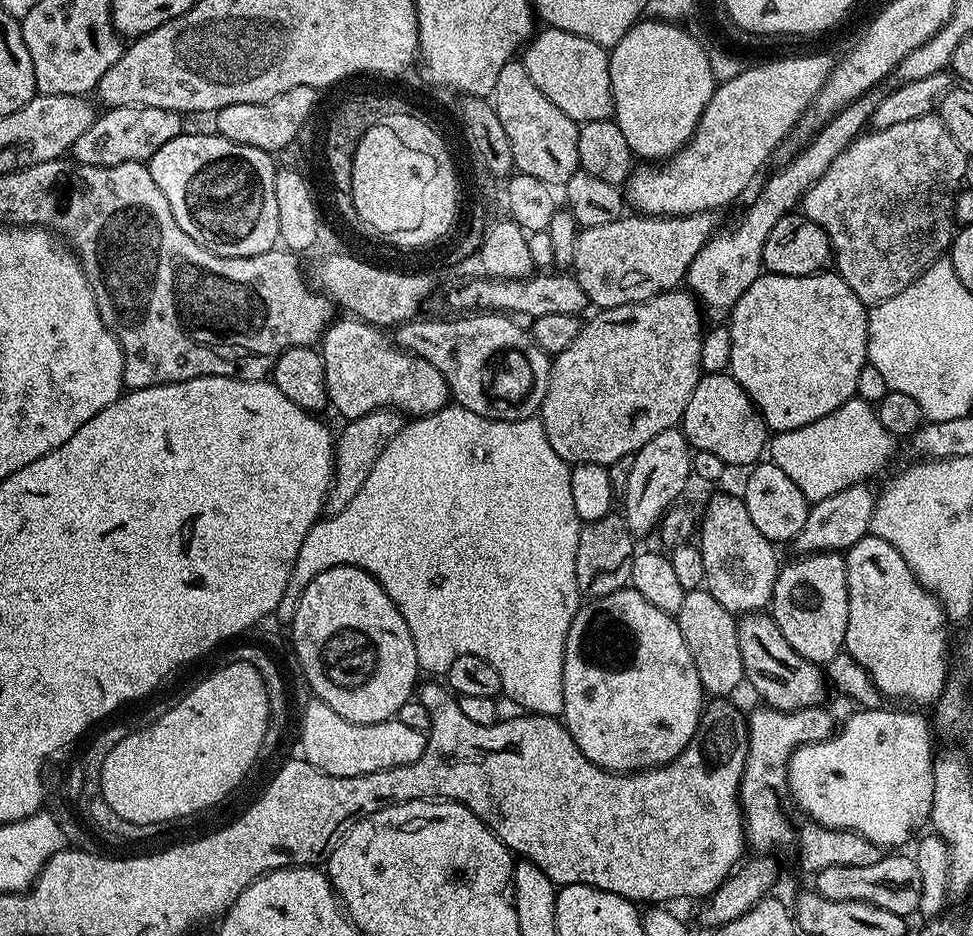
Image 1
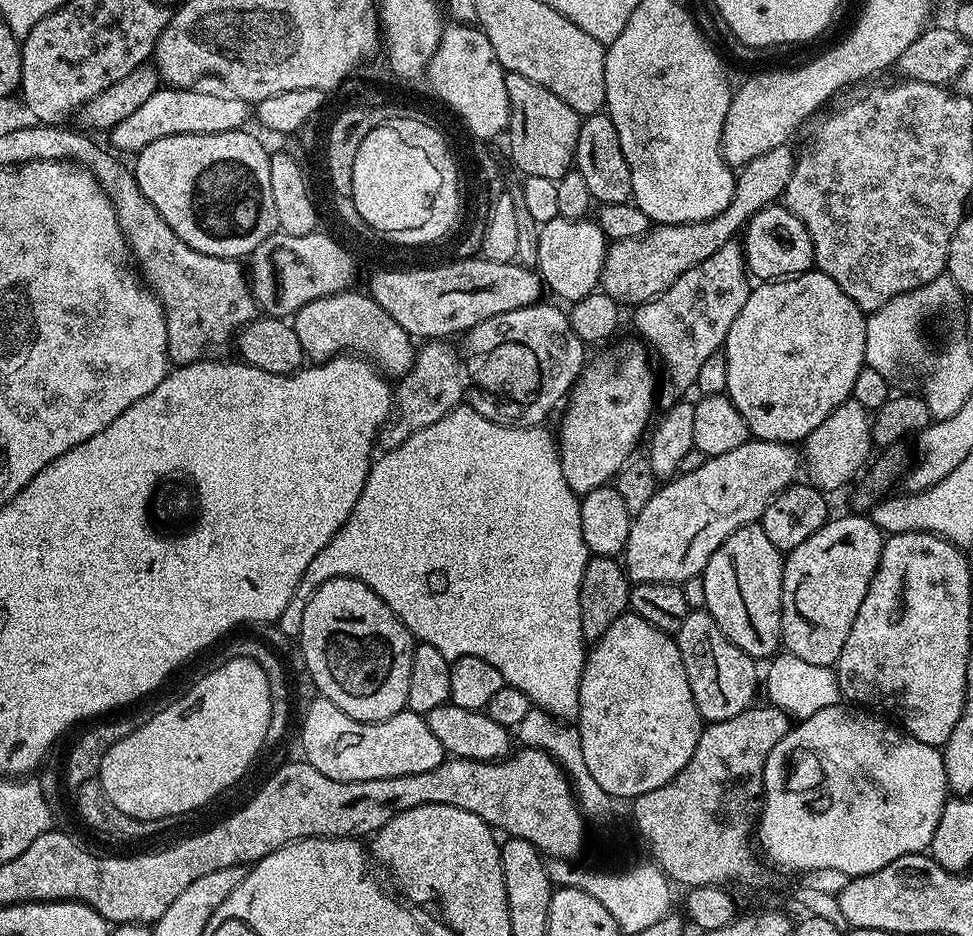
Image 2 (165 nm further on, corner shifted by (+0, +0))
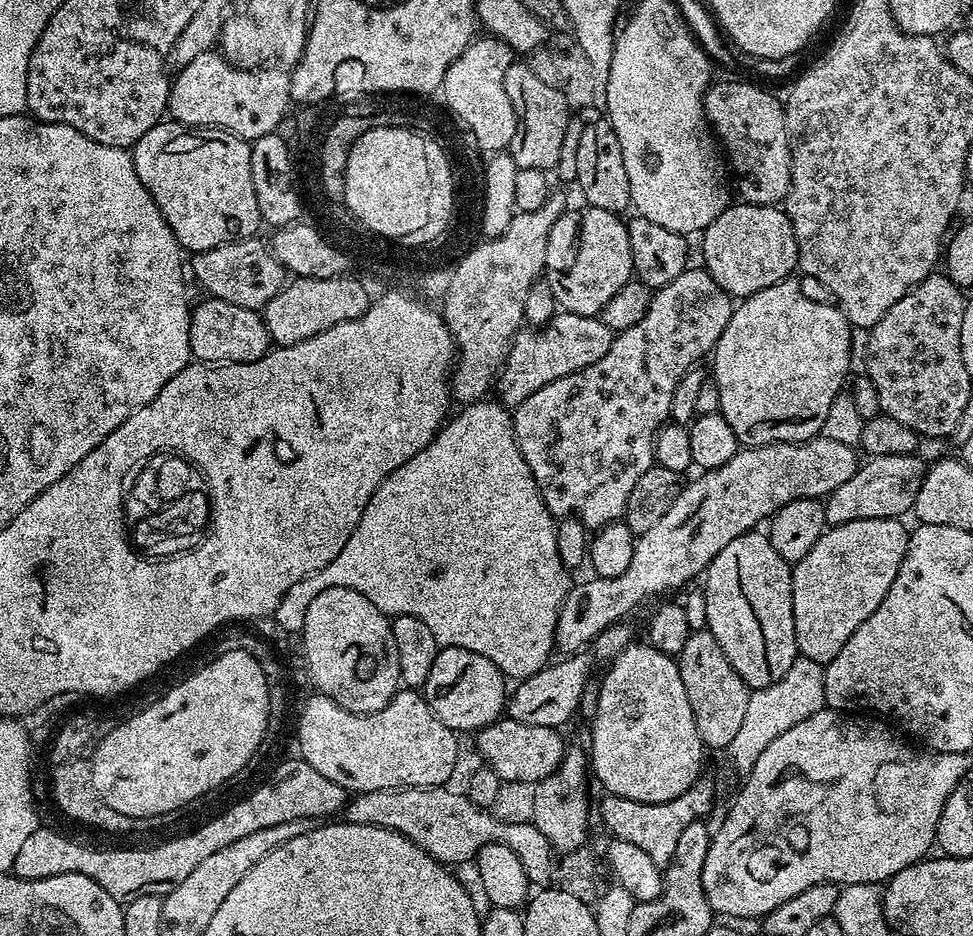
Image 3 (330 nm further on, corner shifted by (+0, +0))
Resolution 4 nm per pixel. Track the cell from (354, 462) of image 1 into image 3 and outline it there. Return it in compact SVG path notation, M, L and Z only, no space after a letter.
M553 191L542 210L517 212L504 233L481 239L481 244L470 247L451 269L445 290L448 308L442 315L458 353L450 376L450 392L457 405L474 404L491 393L488 391L500 367L505 367L512 341L525 323L526 293L544 271L550 230L565 210L563 194Z

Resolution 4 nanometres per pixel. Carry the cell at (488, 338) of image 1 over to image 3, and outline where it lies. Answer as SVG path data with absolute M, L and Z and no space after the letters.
M563 310L557 311L552 319L543 325L542 330L528 331L532 332L521 330L516 333L516 338L512 341L510 355L506 361L507 369L512 369L512 377L504 384L504 397L502 397L502 400L509 409L518 407L526 397L534 394L534 390L542 390L542 386L598 362L598 358L603 358L606 350L610 350L614 335L610 330L610 326L603 324L599 316L579 316L573 312Z

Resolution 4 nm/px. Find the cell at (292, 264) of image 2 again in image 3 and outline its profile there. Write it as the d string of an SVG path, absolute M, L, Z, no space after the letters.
M260 238L235 240L214 250L195 253L190 260L190 276L205 288L213 300L234 302L234 306L246 306L263 310L284 289L286 269L274 258L271 247Z

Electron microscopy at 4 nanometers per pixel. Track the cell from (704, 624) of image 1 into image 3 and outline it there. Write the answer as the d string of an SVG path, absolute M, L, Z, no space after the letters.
M706 630L693 632L690 638L686 638L686 646L682 646L678 663L682 674L682 686L686 686L686 698L690 698L690 710L694 710L694 726L698 726L698 738L704 743L705 749L727 750L730 742L734 742L734 737L738 735L746 714L746 702L750 691L747 682L738 674L738 670L734 670L734 666L730 666L726 654L722 654L718 638L714 638L714 634Z

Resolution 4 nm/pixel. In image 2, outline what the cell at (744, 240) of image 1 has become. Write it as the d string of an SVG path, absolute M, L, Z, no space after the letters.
M739 239L731 240L726 242L726 246L719 248L715 254L710 254L706 262L698 262L698 266L686 270L686 274L682 274L682 278L678 278L665 292L658 294L652 300L647 300L635 309L636 332L641 336L639 339L653 353L656 351L660 355L659 367L662 369L663 379L664 376L668 379L665 384L664 381L662 384L662 400L663 403L665 400L665 405L671 406L678 398L683 397L687 393L684 391L695 385L698 373L706 363L706 358L723 349L726 334L730 334L730 326L734 326L734 318L738 318L742 306L746 306L746 298L753 290L753 285L748 284L748 280L750 281L750 273L748 265L744 263L743 243Z

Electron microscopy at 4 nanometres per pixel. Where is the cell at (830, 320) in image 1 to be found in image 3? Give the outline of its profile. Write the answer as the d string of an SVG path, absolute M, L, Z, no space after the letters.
M789 278L774 286L766 286L766 290L758 290L758 294L743 297L733 307L730 322L726 322L726 330L722 330L722 338L718 338L715 349L711 353L710 361L712 360L713 373L711 372L711 375L718 386L719 412L724 415L726 422L730 422L730 430L734 430L737 441L741 445L757 448L763 444L801 444L803 440L808 440L811 436L821 435L826 422L826 414L830 411L830 406L833 404L836 395L845 391L846 381L850 376L848 367L852 364L852 335L854 335L852 323L845 318L839 307L835 303L827 303L823 304L820 300L811 300L800 289L800 284L796 281L796 278Z

